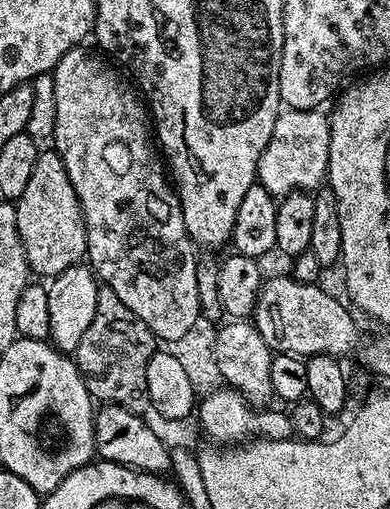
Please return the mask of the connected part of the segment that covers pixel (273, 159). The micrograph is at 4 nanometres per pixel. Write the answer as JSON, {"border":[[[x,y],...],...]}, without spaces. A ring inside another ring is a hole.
{"border":[[[286,109],[279,114],[272,137],[258,162],[257,182],[268,193],[281,197],[293,191],[313,192],[323,186],[328,169],[330,121],[321,110],[296,111]]]}

